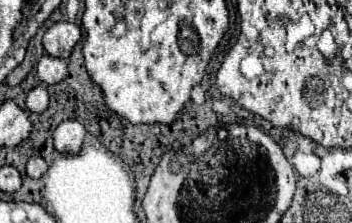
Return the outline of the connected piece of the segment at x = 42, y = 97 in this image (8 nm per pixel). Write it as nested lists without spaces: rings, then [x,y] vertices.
[[[43,85],[31,89],[27,99],[25,99],[25,105],[27,105],[27,111],[31,111],[31,113],[43,113],[47,109],[47,105],[49,105],[47,89]]]

